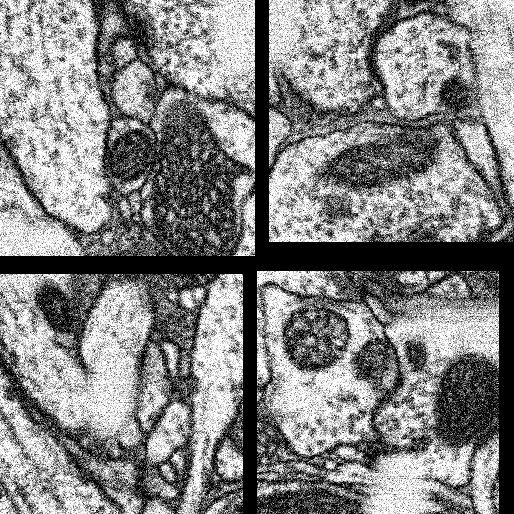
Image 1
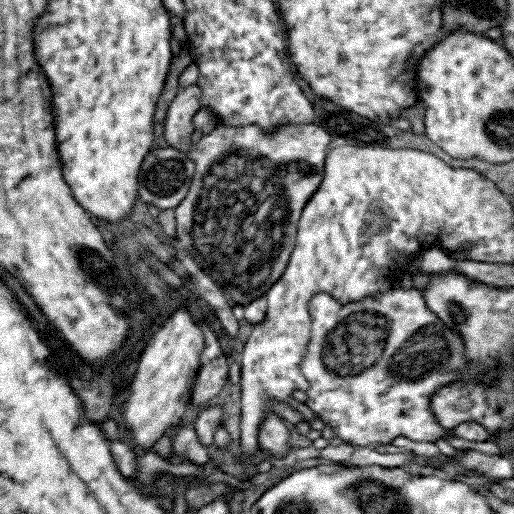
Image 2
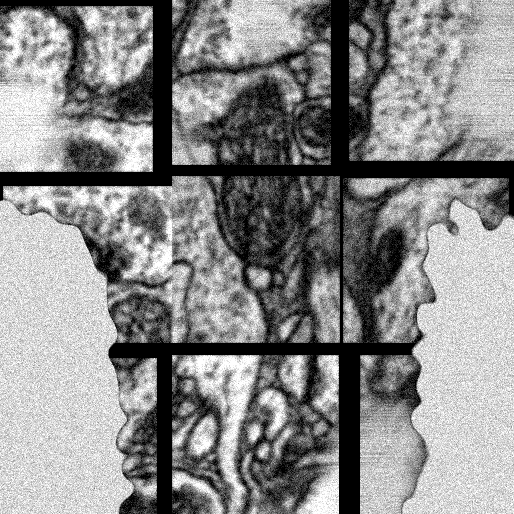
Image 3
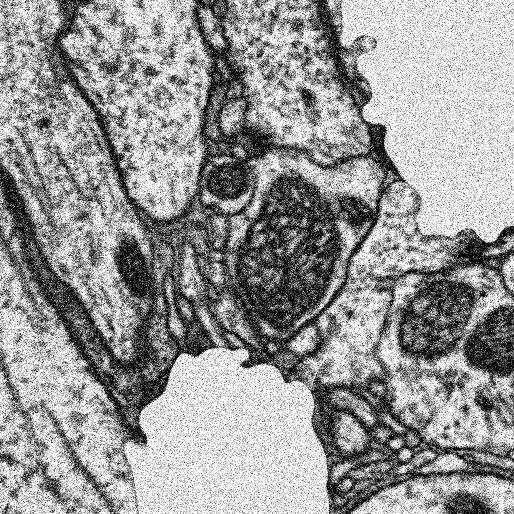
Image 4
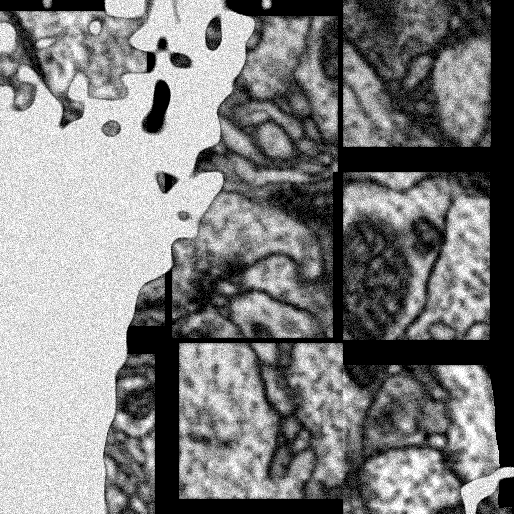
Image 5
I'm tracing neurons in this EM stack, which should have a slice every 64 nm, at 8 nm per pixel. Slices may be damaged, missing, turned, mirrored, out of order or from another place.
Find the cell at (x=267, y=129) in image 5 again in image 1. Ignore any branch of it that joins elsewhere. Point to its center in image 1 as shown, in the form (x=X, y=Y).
(x=231, y=464)

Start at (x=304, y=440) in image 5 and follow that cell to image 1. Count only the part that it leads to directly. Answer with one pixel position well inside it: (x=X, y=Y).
(x=126, y=49)

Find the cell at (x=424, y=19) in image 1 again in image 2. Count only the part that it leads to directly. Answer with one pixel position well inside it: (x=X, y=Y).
(x=475, y=97)

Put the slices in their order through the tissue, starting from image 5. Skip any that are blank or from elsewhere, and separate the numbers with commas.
5, 4, 2, 3, 1

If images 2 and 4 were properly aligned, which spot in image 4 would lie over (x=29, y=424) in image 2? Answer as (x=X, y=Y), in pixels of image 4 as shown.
(x=78, y=432)

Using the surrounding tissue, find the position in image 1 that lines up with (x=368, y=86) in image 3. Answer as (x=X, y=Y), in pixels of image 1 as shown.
(x=109, y=106)

